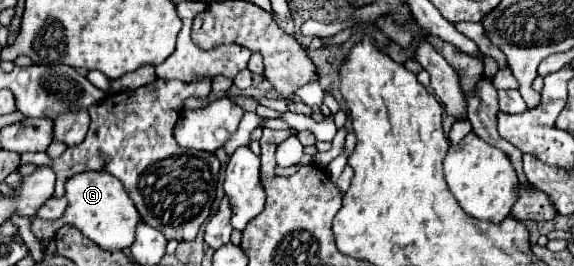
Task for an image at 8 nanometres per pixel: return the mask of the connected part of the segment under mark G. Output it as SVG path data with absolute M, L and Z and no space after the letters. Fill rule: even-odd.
M83 172L79 176L73 176L67 180L67 194L65 194L69 206L63 218L59 220L31 220L31 232L39 240L51 240L55 232L71 224L77 230L81 230L89 240L93 240L103 250L127 250L135 242L135 228L141 222L141 216L133 204L133 200L127 196L123 184L109 176L107 172Z

